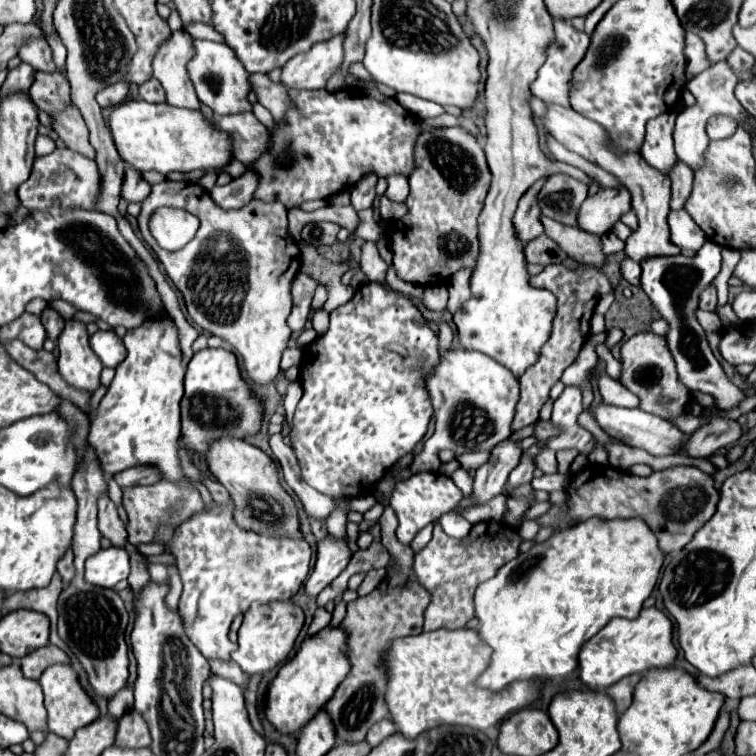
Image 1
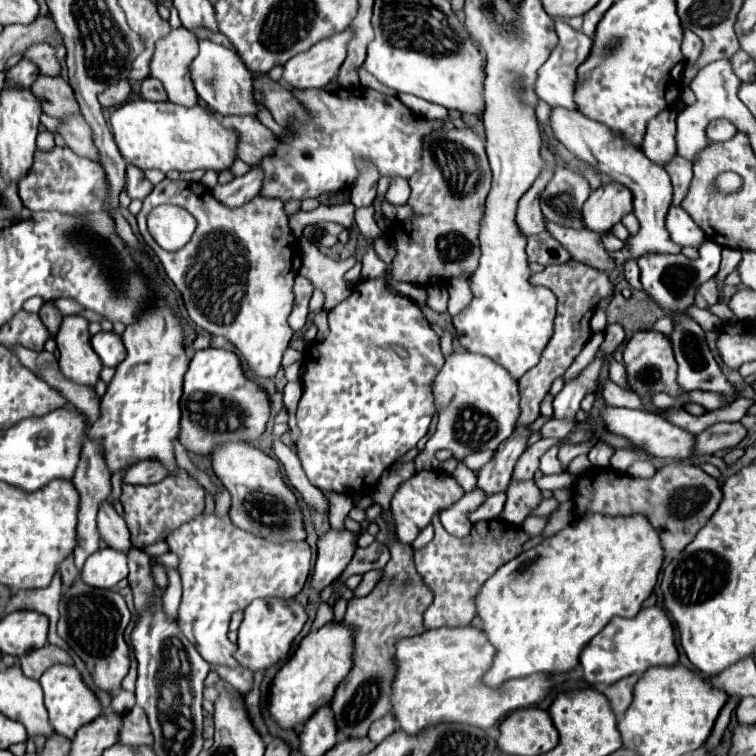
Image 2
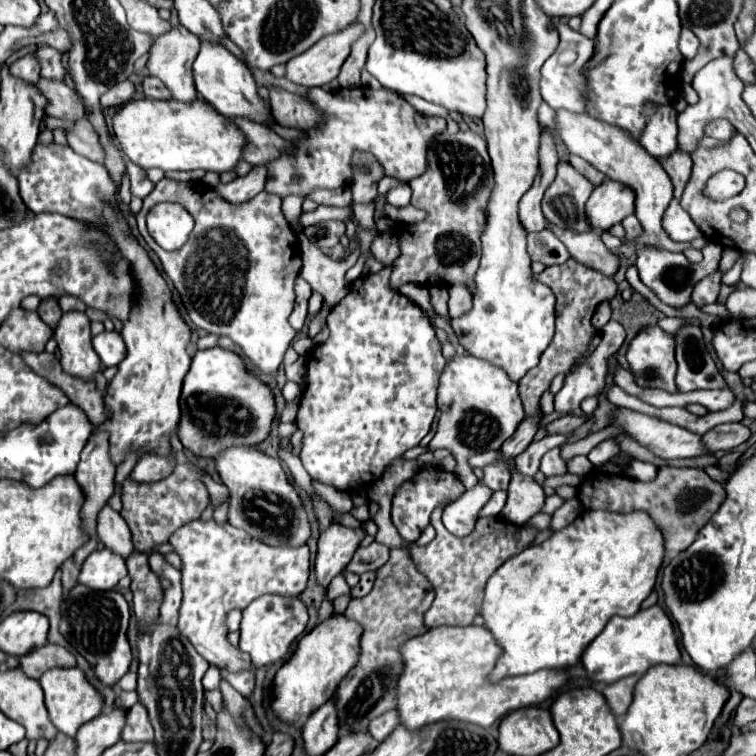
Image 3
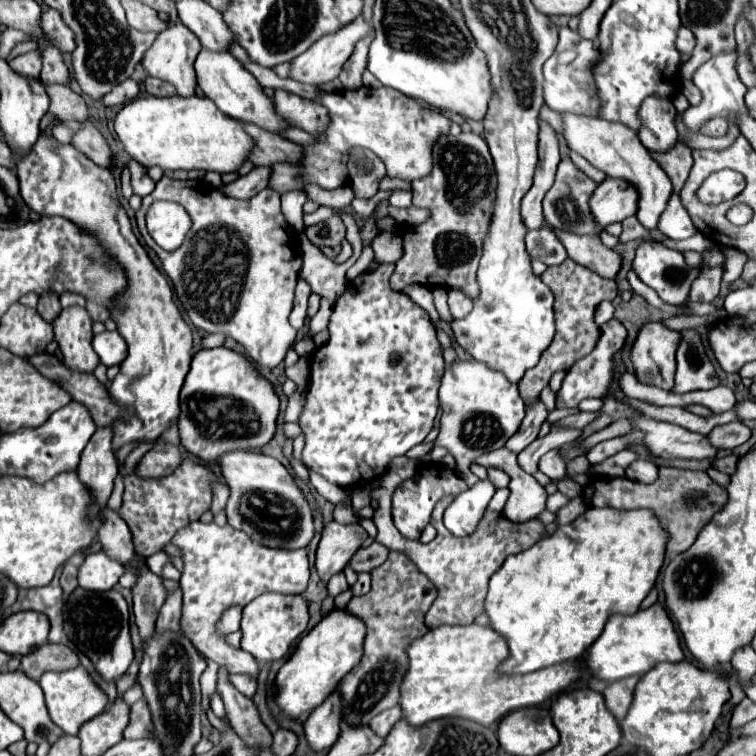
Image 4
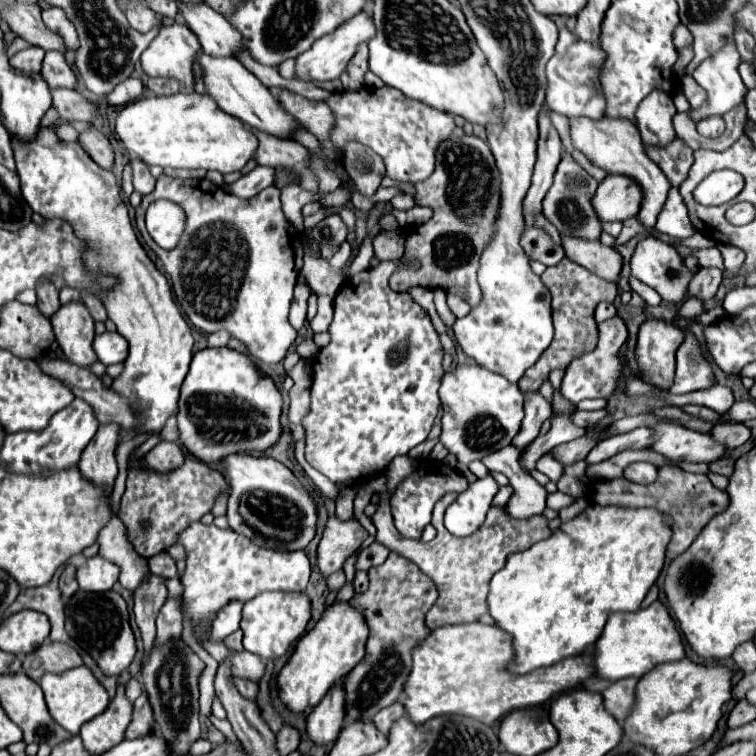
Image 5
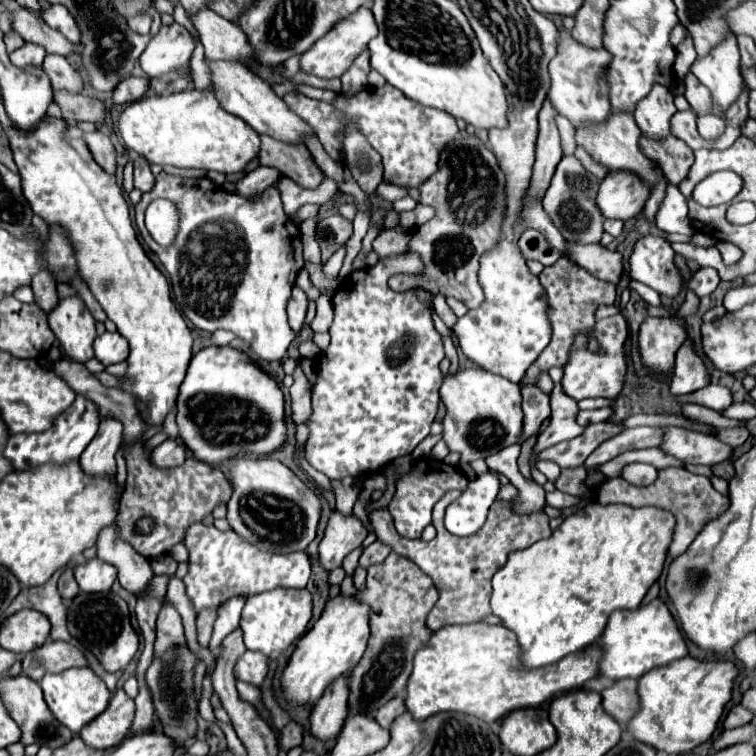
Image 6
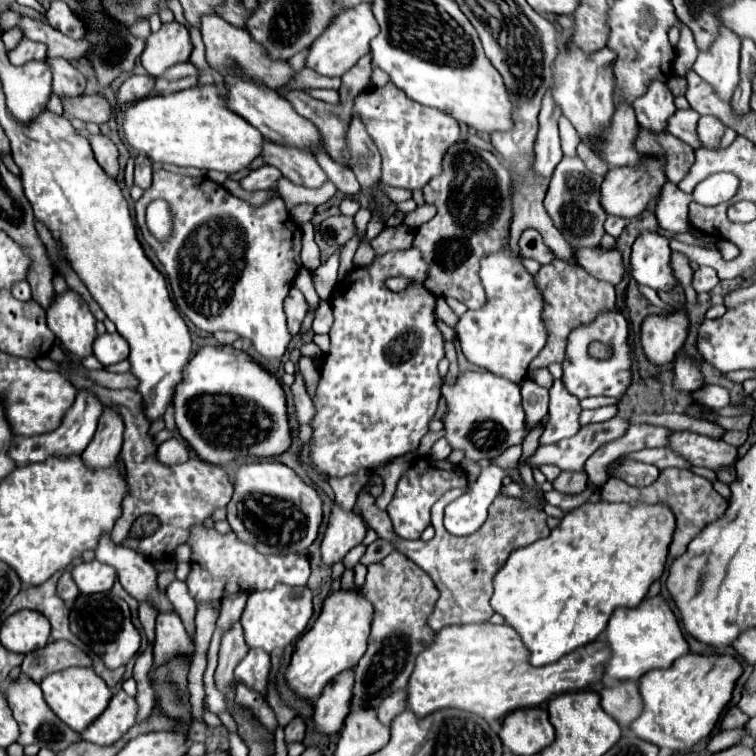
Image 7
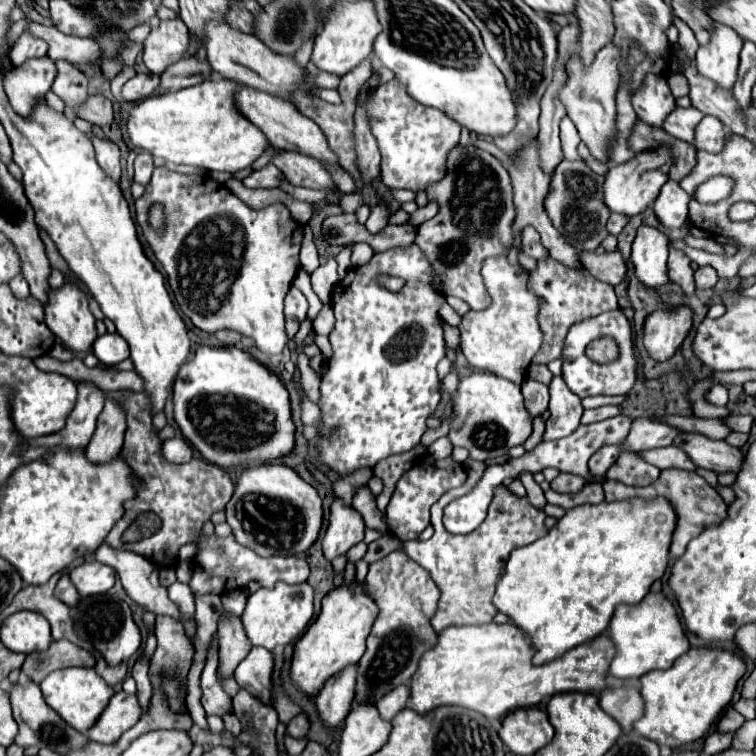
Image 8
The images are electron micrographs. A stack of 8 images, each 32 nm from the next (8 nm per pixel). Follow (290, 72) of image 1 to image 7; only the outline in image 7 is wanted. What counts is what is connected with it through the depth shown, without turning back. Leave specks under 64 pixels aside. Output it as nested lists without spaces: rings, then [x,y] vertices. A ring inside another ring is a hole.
[[[368,2],[352,8],[342,8],[336,14],[336,18],[330,22],[330,26],[314,40],[306,66],[326,76],[342,76],[344,72],[348,72],[348,68],[352,68],[352,64],[356,64],[356,60],[360,60],[360,56],[370,54],[370,40],[378,32],[380,32],[380,26],[376,24],[372,6]]]

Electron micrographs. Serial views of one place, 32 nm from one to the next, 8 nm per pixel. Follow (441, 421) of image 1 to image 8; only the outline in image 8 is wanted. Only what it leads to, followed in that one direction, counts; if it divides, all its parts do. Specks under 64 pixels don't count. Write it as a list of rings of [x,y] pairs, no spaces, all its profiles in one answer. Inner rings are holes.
[[[474,372],[466,378],[460,378],[460,386],[456,396],[450,398],[454,420],[448,438],[454,446],[462,446],[470,450],[470,458],[502,460],[512,446],[524,444],[532,434],[532,416],[524,408],[524,396],[520,386],[514,382],[500,378],[490,372]]]

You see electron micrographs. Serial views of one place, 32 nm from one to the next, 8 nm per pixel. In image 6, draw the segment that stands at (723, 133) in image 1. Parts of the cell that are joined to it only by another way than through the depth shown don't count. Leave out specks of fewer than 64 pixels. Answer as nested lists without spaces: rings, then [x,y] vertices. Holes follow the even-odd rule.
[[[712,114],[700,116],[698,118],[698,132],[704,140],[716,140],[724,132],[724,120],[718,116],[712,116]]]

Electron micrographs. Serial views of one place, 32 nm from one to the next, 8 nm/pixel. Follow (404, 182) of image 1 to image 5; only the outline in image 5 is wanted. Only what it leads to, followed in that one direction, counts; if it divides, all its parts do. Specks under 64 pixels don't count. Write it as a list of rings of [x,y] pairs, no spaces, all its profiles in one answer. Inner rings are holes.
[[[400,194],[400,196],[392,198],[390,204],[392,204],[396,210],[410,210],[410,208],[416,206],[416,204],[414,204],[414,198],[408,196],[408,194]]]

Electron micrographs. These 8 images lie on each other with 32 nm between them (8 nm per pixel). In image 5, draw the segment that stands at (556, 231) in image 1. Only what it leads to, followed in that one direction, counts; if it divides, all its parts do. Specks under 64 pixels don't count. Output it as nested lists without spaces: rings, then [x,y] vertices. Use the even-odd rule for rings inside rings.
[[[564,236],[562,240],[564,240],[564,252],[572,262],[584,266],[586,270],[604,280],[612,282],[618,280],[618,274],[622,270],[622,256],[614,248],[608,248],[598,240],[588,242],[570,236]]]

